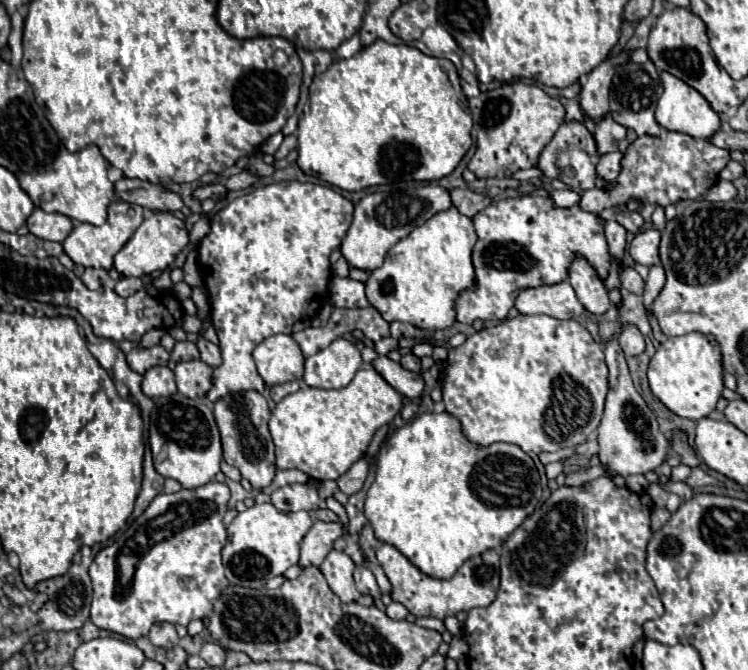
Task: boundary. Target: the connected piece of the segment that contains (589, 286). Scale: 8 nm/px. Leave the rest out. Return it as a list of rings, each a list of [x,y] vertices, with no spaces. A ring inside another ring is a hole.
[[[578,257],[570,265],[570,285],[574,287],[580,303],[588,313],[604,315],[610,309],[608,291],[602,283],[602,279],[596,275],[596,271],[588,265],[584,257]]]

